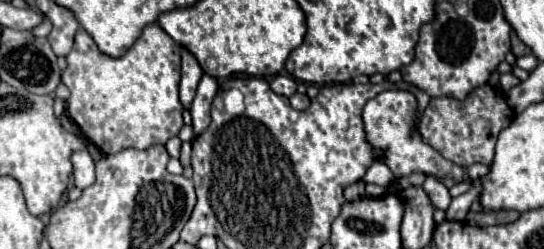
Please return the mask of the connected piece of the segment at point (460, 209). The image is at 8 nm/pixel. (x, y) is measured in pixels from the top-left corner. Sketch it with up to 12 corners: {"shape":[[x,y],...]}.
{"shape":[[481,180],[465,194],[465,200],[453,200],[447,218],[463,222],[475,196],[479,196]]}

